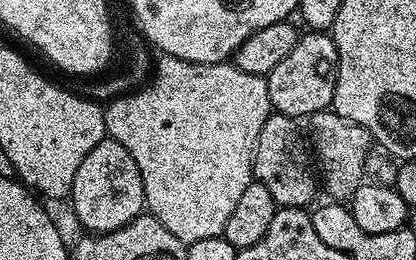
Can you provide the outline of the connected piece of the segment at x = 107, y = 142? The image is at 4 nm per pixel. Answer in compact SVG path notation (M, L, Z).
M108 138L101 140L99 146L95 146L95 150L83 158L79 171L75 173L72 200L73 212L86 233L114 232L127 226L127 222L142 215L145 208L143 178L139 174L139 166L135 166L135 158L131 158L131 154L127 154L126 148L119 146L119 142Z

